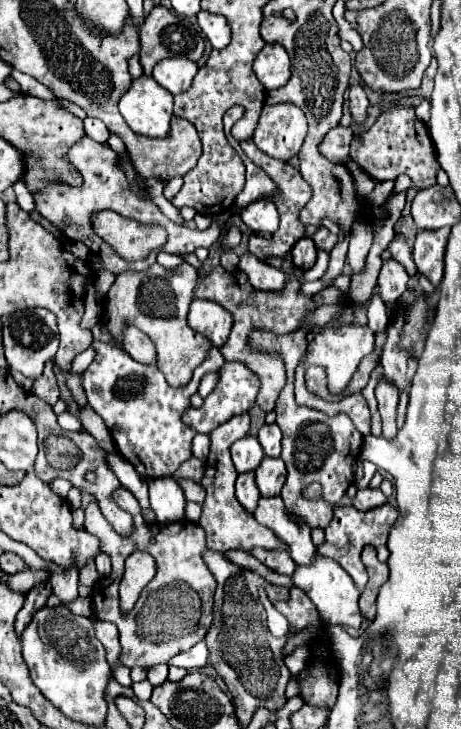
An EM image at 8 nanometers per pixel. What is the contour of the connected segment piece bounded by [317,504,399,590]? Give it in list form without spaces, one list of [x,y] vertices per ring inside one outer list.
[[[383,504],[383,506],[377,506],[367,512],[361,512],[353,506],[335,506],[333,520],[325,528],[325,542],[321,546],[317,546],[317,556],[331,556],[331,560],[337,560],[337,564],[341,564],[341,568],[353,578],[357,588],[363,590],[367,584],[367,570],[361,562],[361,550],[363,550],[363,546],[371,544],[371,546],[375,546],[379,560],[387,560],[389,558],[387,536],[389,536],[389,530],[393,528],[397,516],[399,514],[391,504]]]

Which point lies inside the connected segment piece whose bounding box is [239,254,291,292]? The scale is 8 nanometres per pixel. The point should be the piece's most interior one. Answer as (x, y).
(263, 277)

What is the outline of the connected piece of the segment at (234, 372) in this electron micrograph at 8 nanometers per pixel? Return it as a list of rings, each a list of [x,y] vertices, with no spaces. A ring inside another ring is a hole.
[[[225,362],[223,370],[219,370],[219,384],[217,388],[205,398],[201,408],[189,408],[183,414],[183,422],[193,426],[197,432],[211,432],[217,428],[217,424],[223,424],[225,420],[231,420],[233,416],[241,412],[249,412],[255,406],[257,394],[259,394],[259,378],[255,372],[251,372],[245,364],[239,362]]]

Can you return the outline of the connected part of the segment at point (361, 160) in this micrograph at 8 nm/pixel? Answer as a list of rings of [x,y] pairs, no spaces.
[[[395,106],[391,110],[383,110],[377,122],[367,132],[361,132],[361,140],[351,144],[351,158],[377,182],[395,180],[397,176],[407,174],[417,188],[433,186],[437,170],[441,168],[435,158],[427,125],[415,116],[413,106]]]

